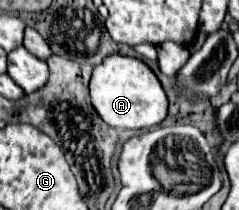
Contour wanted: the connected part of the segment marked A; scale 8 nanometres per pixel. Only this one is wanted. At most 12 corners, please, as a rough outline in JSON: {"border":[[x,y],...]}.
{"border":[[110,54],[94,68],[90,98],[118,130],[168,116],[158,76]]}

